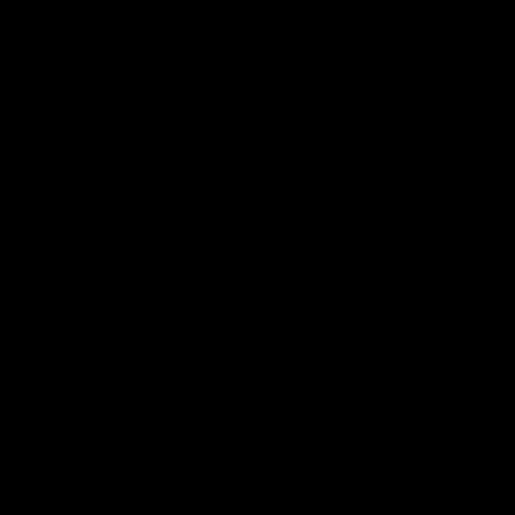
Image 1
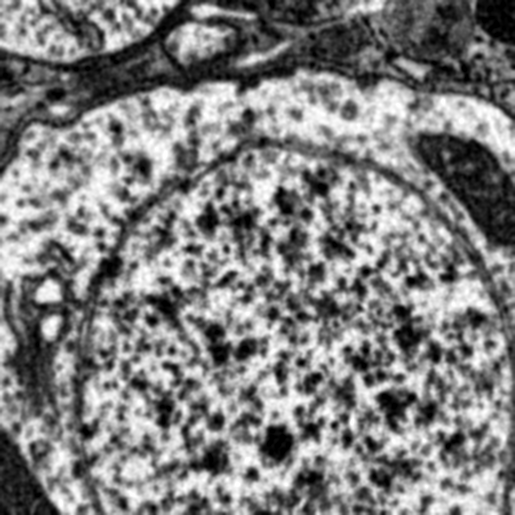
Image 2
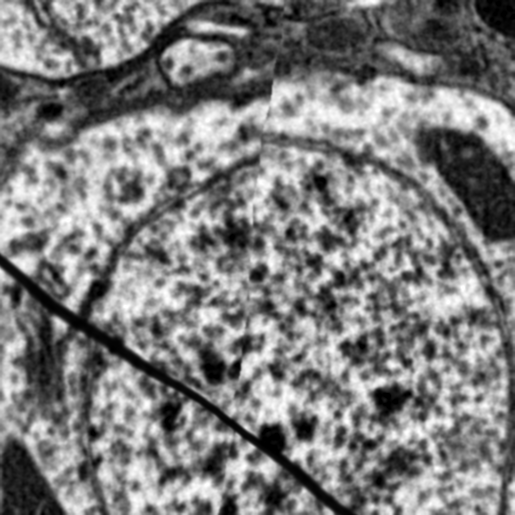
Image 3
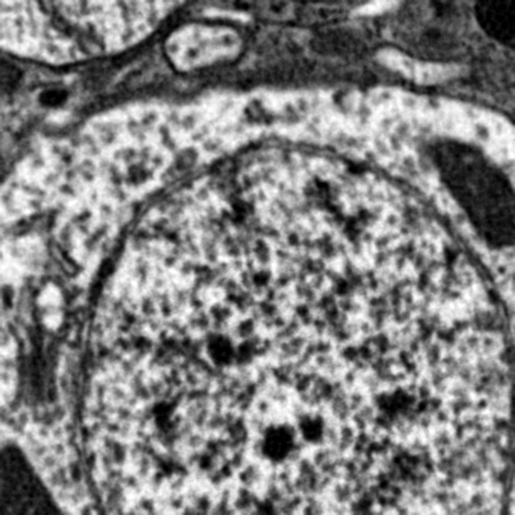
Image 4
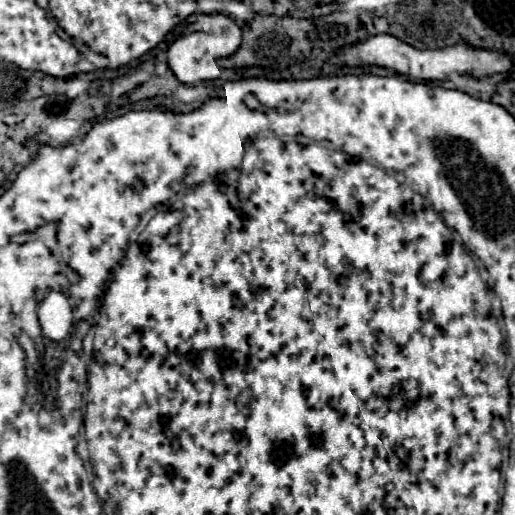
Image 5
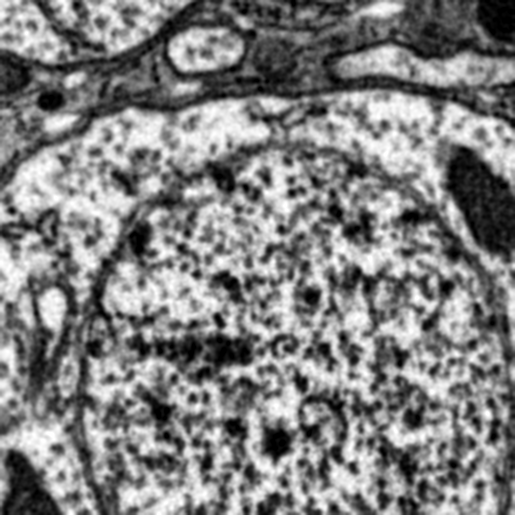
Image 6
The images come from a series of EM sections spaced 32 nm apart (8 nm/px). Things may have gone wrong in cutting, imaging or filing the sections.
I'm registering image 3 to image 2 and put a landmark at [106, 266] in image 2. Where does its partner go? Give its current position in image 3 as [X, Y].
[97, 288]

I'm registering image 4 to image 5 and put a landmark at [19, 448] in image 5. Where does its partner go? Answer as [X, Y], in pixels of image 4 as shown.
[15, 439]

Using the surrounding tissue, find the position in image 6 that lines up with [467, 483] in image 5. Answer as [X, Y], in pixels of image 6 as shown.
[471, 492]

